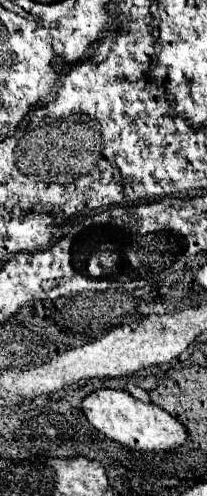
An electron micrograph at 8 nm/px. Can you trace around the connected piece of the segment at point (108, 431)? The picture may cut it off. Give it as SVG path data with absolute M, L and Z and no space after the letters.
M99 388L87 394L81 404L83 404L83 414L99 432L129 448L171 450L173 446L183 444L187 440L187 430L179 420L175 420L169 412L165 412L157 404L141 402L139 398L133 398L131 394L127 394L125 390Z

